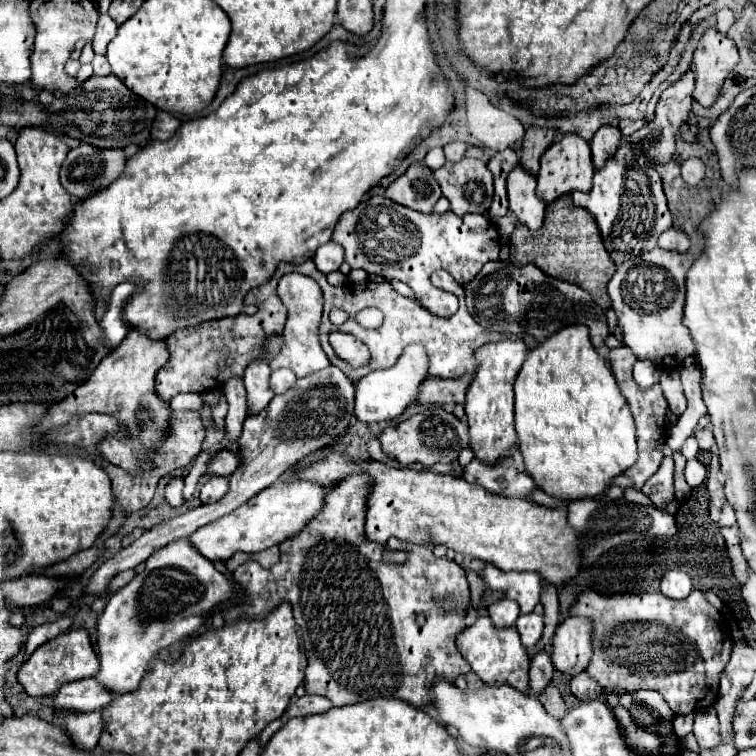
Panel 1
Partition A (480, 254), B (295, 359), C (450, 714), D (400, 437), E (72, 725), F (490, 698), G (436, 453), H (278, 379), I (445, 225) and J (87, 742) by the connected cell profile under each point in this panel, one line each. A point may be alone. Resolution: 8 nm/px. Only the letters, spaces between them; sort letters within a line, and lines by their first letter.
A I
B
C F
D G
E J
H

